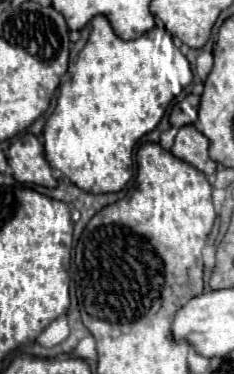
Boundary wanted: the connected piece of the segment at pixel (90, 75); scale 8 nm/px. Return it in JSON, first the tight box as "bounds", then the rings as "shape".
{"bounds":[44,16,192,194],"shape":[[[96,16],[96,18],[92,20],[92,32],[90,32],[90,38],[88,38],[86,46],[82,48],[82,52],[78,54],[75,61],[70,64],[68,71],[61,80],[58,88],[58,104],[56,104],[54,112],[50,114],[50,118],[46,120],[46,126],[44,126],[44,156],[46,156],[48,164],[50,164],[52,168],[60,170],[70,182],[74,182],[74,184],[76,184],[78,188],[82,188],[84,192],[90,192],[90,194],[120,192],[120,190],[126,186],[126,182],[131,180],[133,176],[132,150],[134,150],[136,142],[138,142],[144,134],[152,132],[152,130],[158,126],[158,122],[164,118],[166,108],[170,106],[170,102],[172,102],[172,100],[184,90],[184,86],[188,86],[190,82],[192,82],[192,72],[190,72],[188,60],[180,54],[179,48],[174,44],[173,37],[166,32],[166,28],[164,28],[162,24],[154,26],[148,34],[142,34],[140,38],[126,42],[126,40],[118,38],[118,36],[112,32],[112,26],[110,26],[110,22],[108,22],[106,16]]]}

